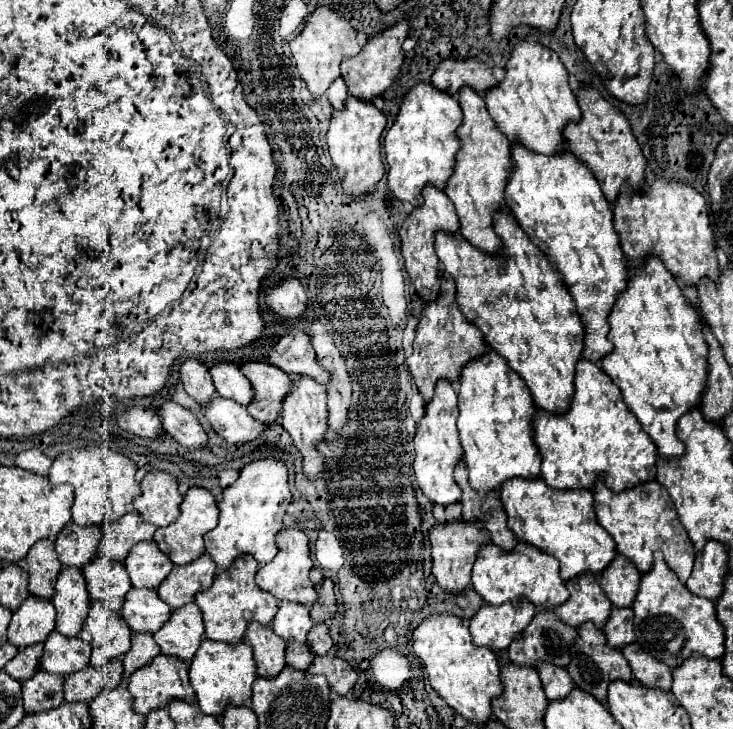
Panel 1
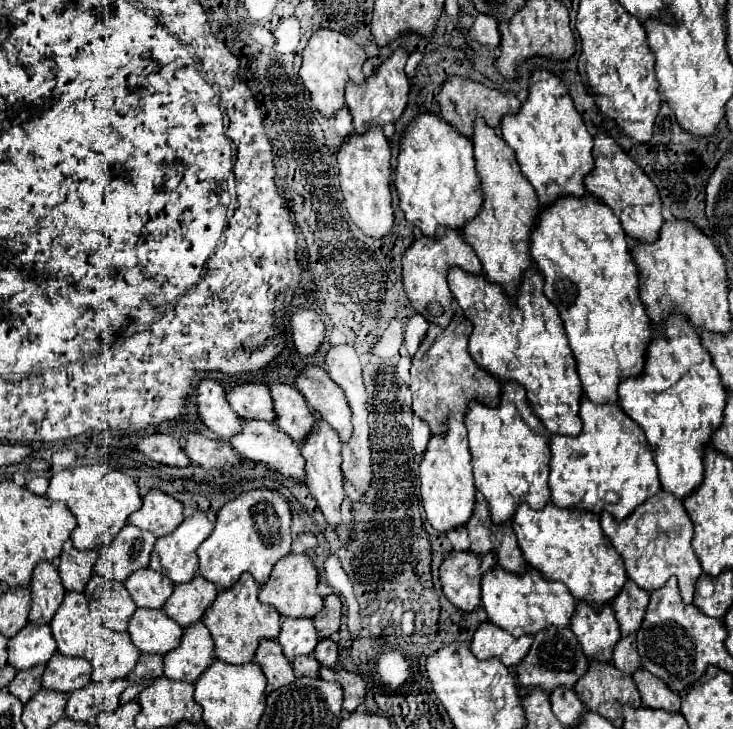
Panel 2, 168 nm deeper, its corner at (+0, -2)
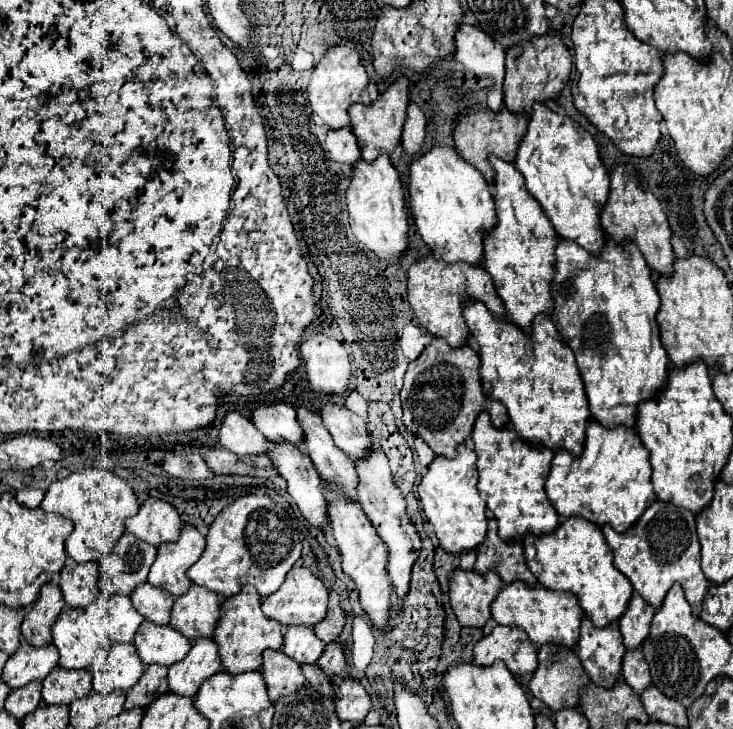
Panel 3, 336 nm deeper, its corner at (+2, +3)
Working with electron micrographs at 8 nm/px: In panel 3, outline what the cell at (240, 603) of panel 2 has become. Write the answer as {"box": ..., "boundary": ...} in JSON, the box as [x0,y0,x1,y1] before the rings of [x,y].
{"box":[214,585,284,675],"boundary":[[[250,585],[242,587],[242,591],[222,603],[220,609],[220,621],[214,631],[214,643],[218,645],[218,655],[222,659],[224,671],[238,675],[246,671],[258,671],[262,665],[262,651],[266,649],[278,649],[284,643],[282,637],[282,625],[278,621],[270,621],[262,609],[260,609],[260,597],[258,591]]]}

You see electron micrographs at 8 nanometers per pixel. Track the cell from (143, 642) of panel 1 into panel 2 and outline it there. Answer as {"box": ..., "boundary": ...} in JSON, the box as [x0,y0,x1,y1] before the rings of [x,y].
{"box":[120,654,162,704],"boundary":[[[140,654],[134,670],[128,674],[128,688],[120,696],[120,704],[136,700],[140,694],[140,688],[162,676],[162,658],[160,654]]]}

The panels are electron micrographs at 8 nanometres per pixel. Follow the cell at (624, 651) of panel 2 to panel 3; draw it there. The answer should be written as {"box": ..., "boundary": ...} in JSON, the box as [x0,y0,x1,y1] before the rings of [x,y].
{"box":[622,649,650,695],"boundary":[[[640,649],[626,651],[622,661],[622,677],[638,695],[650,685],[650,671]]]}

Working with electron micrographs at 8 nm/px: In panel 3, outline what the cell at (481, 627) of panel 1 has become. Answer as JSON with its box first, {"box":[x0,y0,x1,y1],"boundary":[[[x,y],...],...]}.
{"box":[474,625,538,675],"boundary":[[[496,625],[492,629],[490,635],[486,635],[476,647],[474,647],[474,665],[480,665],[480,667],[488,667],[492,665],[496,659],[502,659],[506,663],[506,667],[510,669],[512,675],[532,675],[538,667],[538,661],[536,661],[536,645],[526,637],[524,631],[520,629],[510,629],[510,627],[500,627]]]}

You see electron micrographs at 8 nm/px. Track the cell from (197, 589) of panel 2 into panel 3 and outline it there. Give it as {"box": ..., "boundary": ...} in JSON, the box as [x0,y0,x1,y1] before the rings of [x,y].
{"box":[170,585,220,641],"boundary":[[[192,585],[190,591],[174,601],[170,625],[190,641],[200,637],[212,637],[214,627],[220,619],[220,597]]]}

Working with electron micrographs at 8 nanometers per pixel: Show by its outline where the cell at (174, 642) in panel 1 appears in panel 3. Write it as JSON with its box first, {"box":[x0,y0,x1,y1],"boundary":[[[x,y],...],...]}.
{"box":[168,641,222,697],"boundary":[[[194,641],[186,659],[168,669],[170,691],[182,697],[194,697],[200,685],[218,671],[222,671],[222,665],[216,643]]]}

